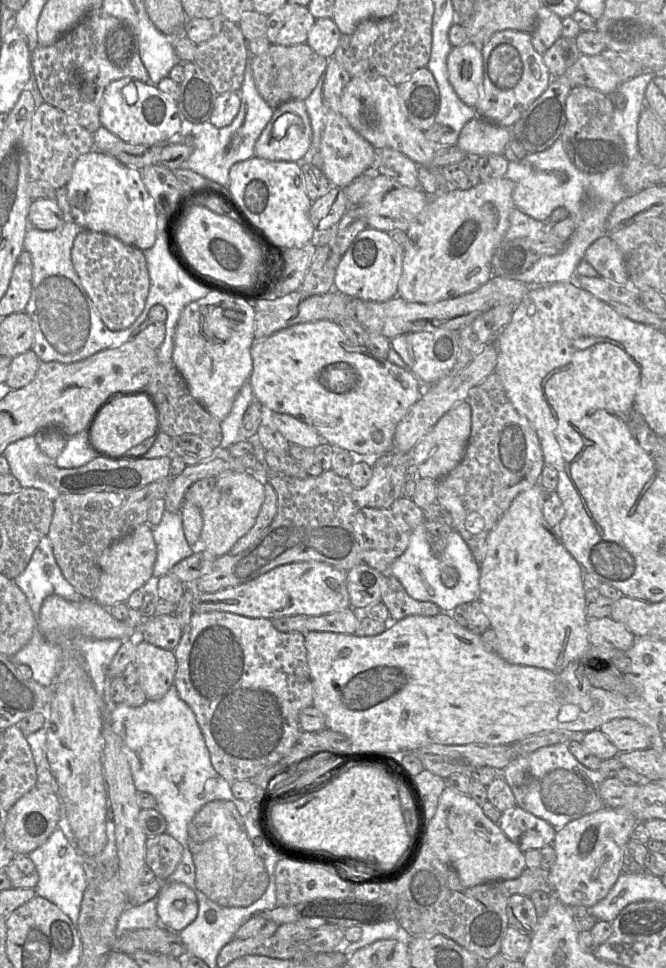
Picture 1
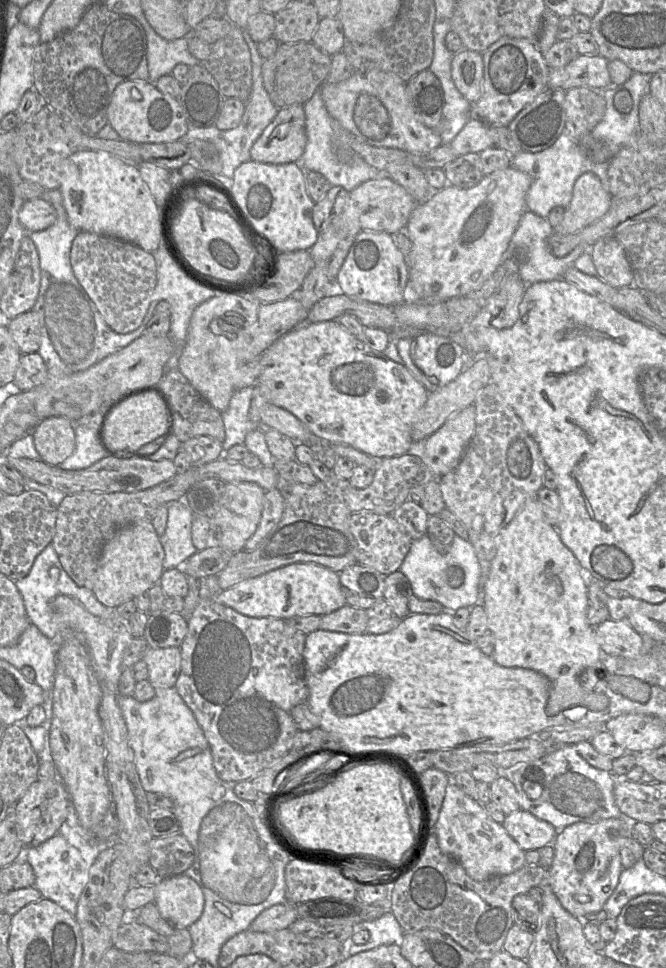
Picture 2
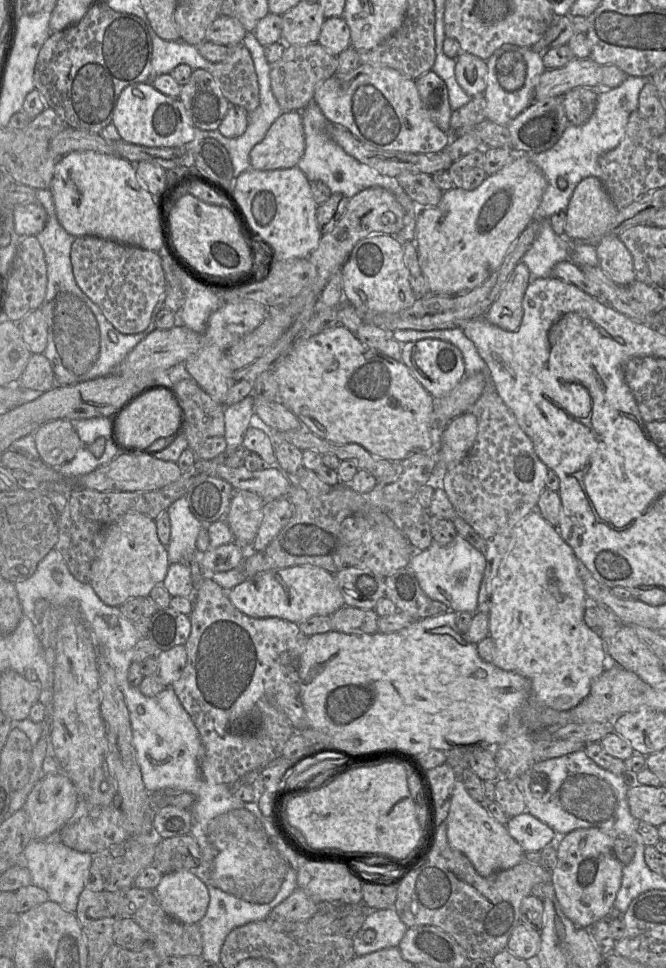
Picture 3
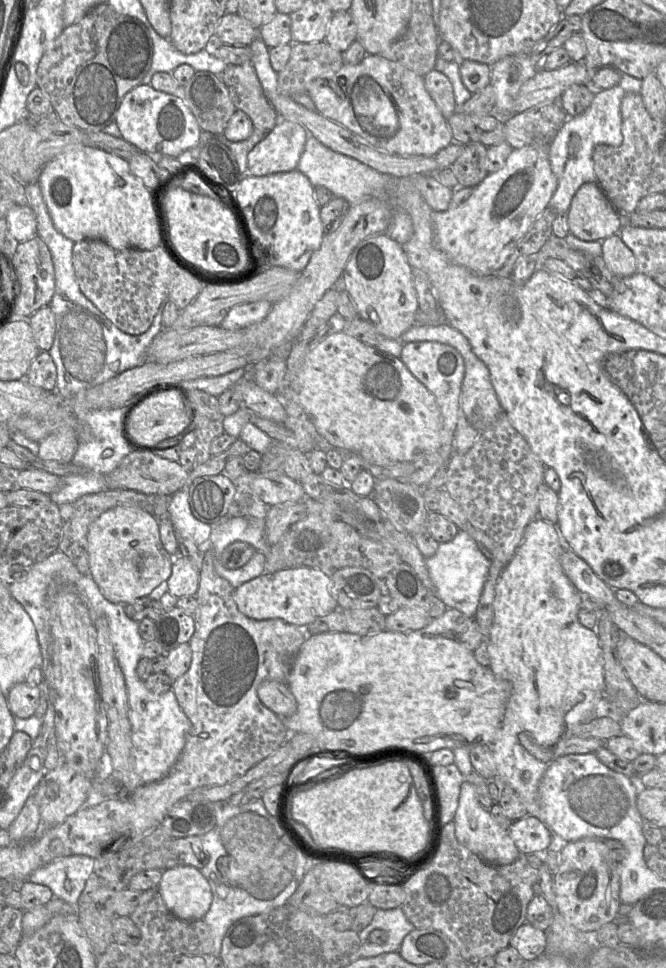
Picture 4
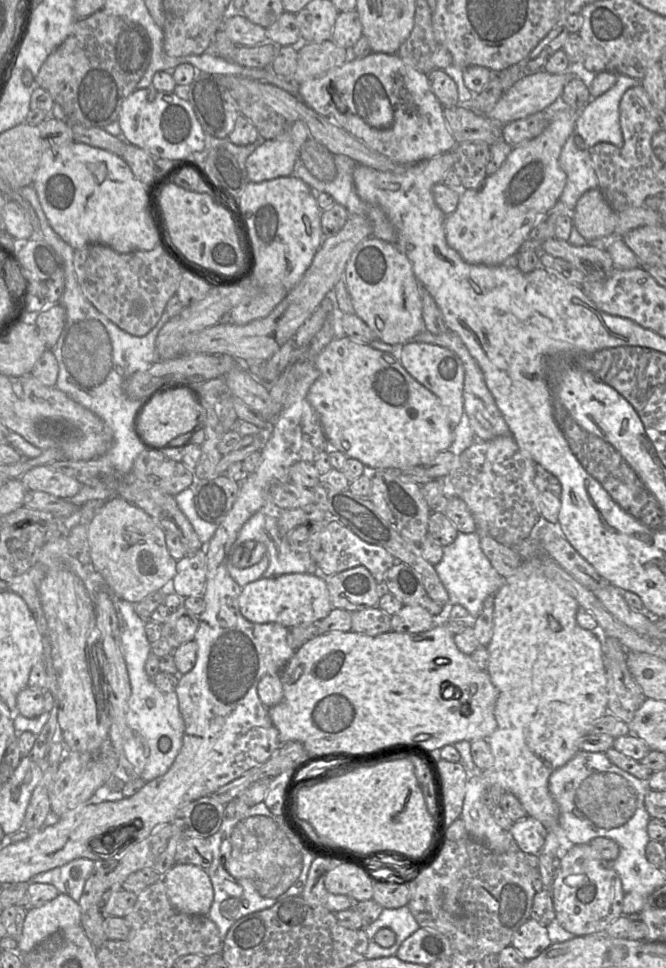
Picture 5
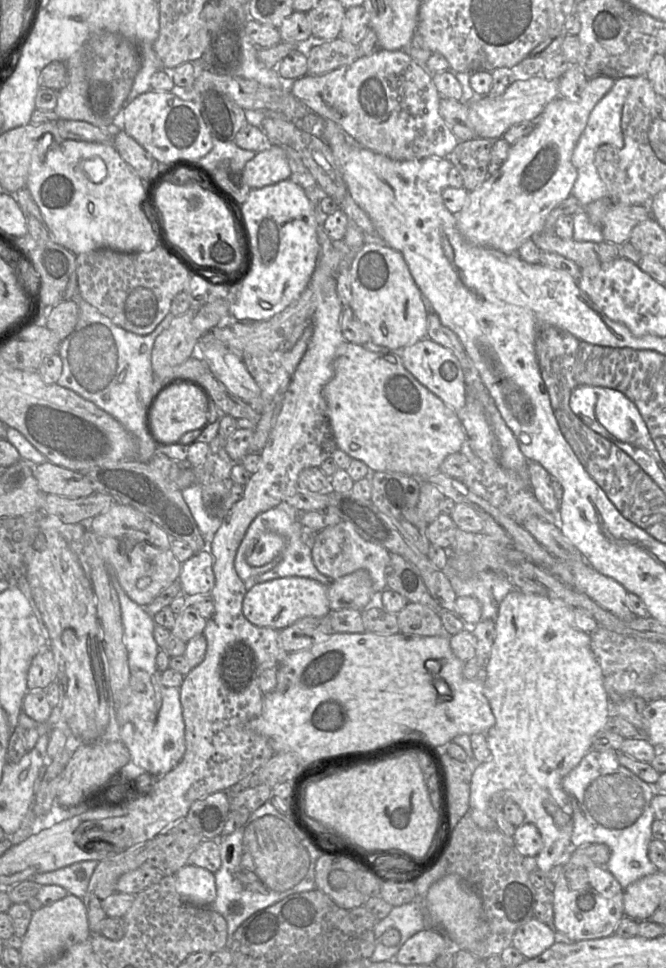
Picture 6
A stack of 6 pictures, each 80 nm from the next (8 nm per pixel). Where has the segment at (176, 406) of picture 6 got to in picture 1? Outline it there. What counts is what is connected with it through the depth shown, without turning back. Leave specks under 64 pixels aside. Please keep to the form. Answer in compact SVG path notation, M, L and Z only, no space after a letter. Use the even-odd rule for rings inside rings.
M146 396L121 397L106 406L92 425L87 437L96 453L117 456L160 431L154 403Z

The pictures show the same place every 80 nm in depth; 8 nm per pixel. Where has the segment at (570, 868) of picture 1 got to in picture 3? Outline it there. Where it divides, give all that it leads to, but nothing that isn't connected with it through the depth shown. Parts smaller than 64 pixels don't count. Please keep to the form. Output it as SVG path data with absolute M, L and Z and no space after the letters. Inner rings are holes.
M581 828L564 835L557 849L557 864L551 871L556 898L565 914L575 925L587 928L599 920L608 919L608 913L614 908L614 901L621 886L623 865L613 853L614 840L597 828Z

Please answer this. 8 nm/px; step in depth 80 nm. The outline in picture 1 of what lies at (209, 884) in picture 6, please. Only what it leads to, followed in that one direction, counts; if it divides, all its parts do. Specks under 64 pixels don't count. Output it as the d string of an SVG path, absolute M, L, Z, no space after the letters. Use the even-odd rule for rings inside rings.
M164 882L158 894L156 911L161 926L179 932L192 923L198 914L197 896L182 882Z

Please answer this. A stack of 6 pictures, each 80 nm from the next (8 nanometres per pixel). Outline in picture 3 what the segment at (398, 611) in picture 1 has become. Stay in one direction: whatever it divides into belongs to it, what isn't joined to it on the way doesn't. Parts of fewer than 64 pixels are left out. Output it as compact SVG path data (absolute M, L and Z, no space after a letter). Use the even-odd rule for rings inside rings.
M407 566L385 578L385 596L398 608L414 619L439 616L448 612L448 607L429 598L422 590L415 573Z

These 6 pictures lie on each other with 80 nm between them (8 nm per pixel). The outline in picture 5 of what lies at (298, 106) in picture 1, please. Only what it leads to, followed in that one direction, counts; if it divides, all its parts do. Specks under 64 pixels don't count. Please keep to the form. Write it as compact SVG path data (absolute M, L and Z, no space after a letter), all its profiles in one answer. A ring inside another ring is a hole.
M293 122L277 138L264 140L246 160L248 180L260 183L292 175L300 148L308 137L305 124Z

